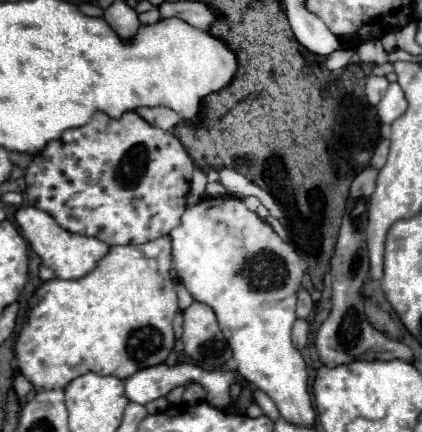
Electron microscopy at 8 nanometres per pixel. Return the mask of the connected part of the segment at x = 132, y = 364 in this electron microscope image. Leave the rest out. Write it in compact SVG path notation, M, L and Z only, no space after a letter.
M158 237L144 245L112 247L96 269L82 279L46 281L32 297L28 321L24 323L16 341L16 361L20 373L34 385L36 391L46 391L64 389L72 379L76 379L76 375L84 375L88 371L98 375L114 375L124 381L128 375L134 375L144 367L164 363L174 349L172 319L178 311L170 267L170 237Z

